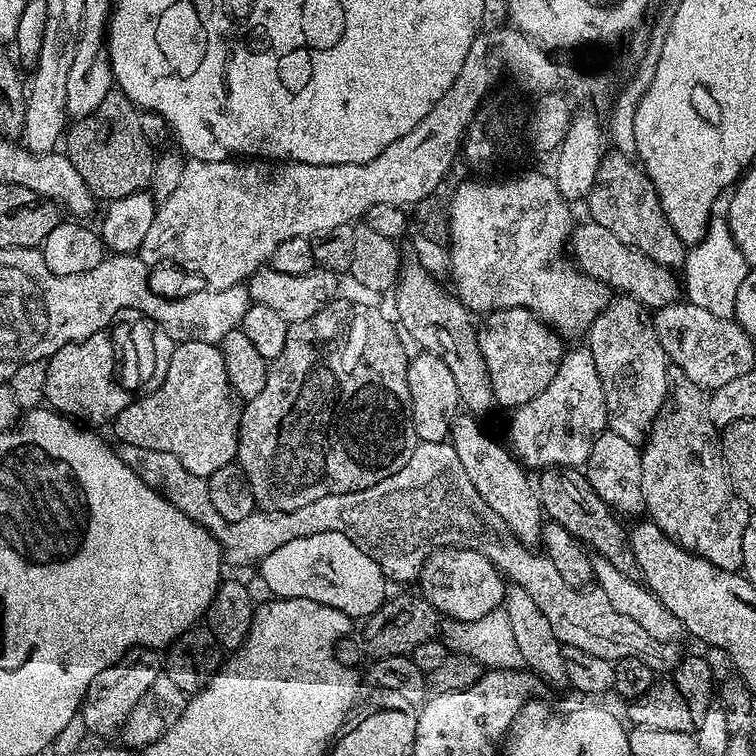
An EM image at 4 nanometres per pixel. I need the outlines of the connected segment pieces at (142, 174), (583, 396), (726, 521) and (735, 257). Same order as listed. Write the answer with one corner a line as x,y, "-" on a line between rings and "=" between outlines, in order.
113,88
100,100
92,118
94,124
86,125
82,131
73,127
67,131
64,150
93,195
111,202
145,189
153,174
155,155
142,137
135,104
123,91
=
586,346
565,351
562,362
558,366
558,374
554,374
554,382
538,394
538,398
530,398
520,408
511,413
512,421
508,424
508,440
510,451
525,469
543,470
546,468
577,468
587,465
588,455
600,433
608,428
608,411
606,410
606,394
602,390
602,378
598,378
598,370
594,366
594,354
=
683,378
673,379
668,390
668,396
664,400
664,405
660,408
660,413
654,418
652,429
649,430
640,453
640,457
642,458
642,498
644,499
644,512
647,519
651,520
653,524
657,524
675,544
680,544
688,552
695,552
696,555
706,558
706,562
710,562
722,570
740,572
742,569
742,534
746,531
750,505
732,489
732,480
728,476
728,471
724,465
724,451
720,445
720,438
721,433
718,431
716,423
710,418
708,396
705,389
=
713,219
703,238
689,249
682,266
682,274
684,272
686,276
684,292
687,301
694,305
702,305
704,309
719,317
731,319
736,313
738,290
749,271
750,265
746,263
738,248
727,219

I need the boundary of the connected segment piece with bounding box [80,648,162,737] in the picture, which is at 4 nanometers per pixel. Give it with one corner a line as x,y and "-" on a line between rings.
133,648
118,662
114,662
102,674
90,682
84,695
84,703
80,705
80,713
86,718
86,726
94,737
119,733
126,722
130,710
138,706
138,702
150,690
154,678
162,675
162,656
155,648

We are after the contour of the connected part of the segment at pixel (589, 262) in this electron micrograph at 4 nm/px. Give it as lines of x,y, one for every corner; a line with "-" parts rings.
595,222
577,223
570,237
570,252
576,255
575,263
586,276
592,276
603,284
627,294
649,309
665,308
681,299
682,284
673,269
654,262
646,254
639,252
635,246
622,242
606,226

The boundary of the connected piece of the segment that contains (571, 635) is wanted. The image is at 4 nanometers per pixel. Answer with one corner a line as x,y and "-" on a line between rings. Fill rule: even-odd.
450,442
417,443
414,454
410,454
410,462
406,462
402,470
390,474
390,478
382,478
382,482
366,490
330,494
289,512
257,510
242,518
242,522
226,522
226,518
214,510
214,502
210,502
207,479
190,474
174,454
162,454
162,450
146,450
146,446
129,444
120,444
118,451
122,462
126,462
126,466
130,466
146,486
178,506
186,518
202,525
217,540
227,563
229,560
232,564
256,566
278,546
294,542
294,538
337,532
346,534
346,538
366,550
389,581
415,581
430,553
442,548
473,548
495,564
509,581
530,594
538,609
546,614
551,629
563,646
578,646
578,650
586,650
586,654
594,654
594,658
613,662
627,656
652,658
656,652
654,668
660,674
671,673
682,658
679,643
650,638
638,622
626,618
626,614
618,614
618,610
610,606
610,598
606,598
600,588
574,589
566,586
557,567
546,555
530,550
529,545
514,538
510,526
506,526
506,522
486,506
482,494
474,490
474,482
470,482
462,462
458,462
458,450
454,450

